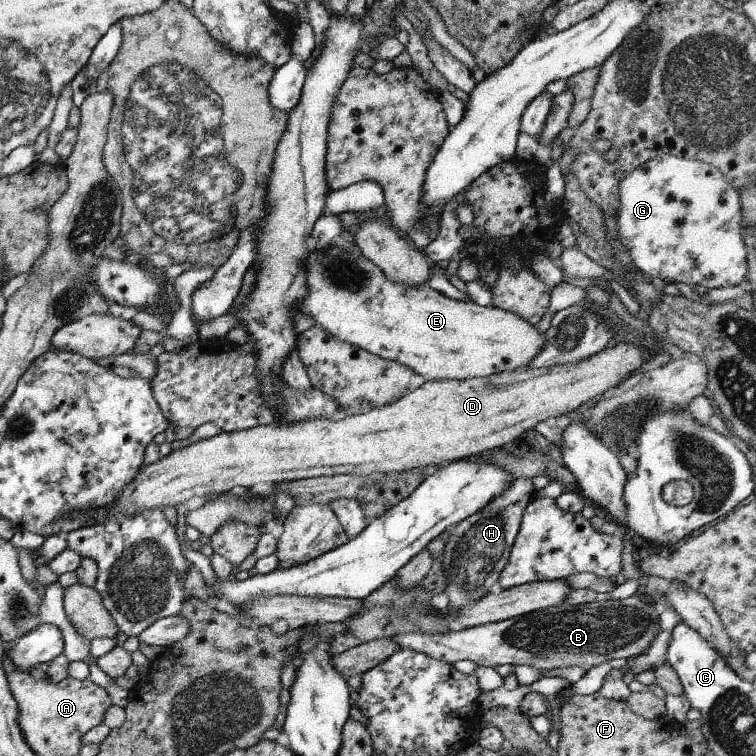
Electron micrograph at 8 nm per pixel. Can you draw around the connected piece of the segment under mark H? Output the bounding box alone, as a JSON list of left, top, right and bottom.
[441,477,534,608]

